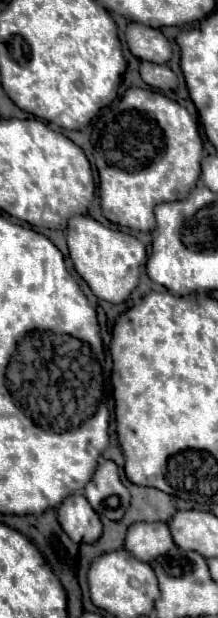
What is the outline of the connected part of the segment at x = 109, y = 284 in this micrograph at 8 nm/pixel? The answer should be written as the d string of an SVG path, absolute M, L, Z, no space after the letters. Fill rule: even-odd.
M74 215L68 221L66 241L76 273L88 283L96 297L114 305L124 303L130 297L132 289L138 285L140 269L146 261L146 249L136 237L118 229L104 227L88 215Z

